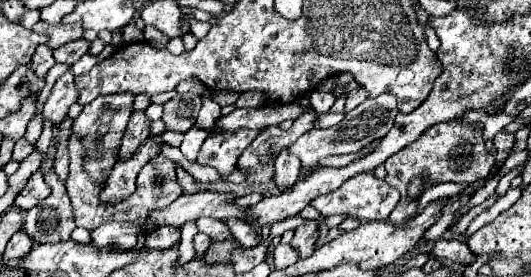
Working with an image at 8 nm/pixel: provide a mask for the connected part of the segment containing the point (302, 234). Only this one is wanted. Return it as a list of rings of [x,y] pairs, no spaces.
[[[308,220],[304,222],[302,226],[296,228],[294,232],[294,238],[292,238],[292,246],[300,252],[300,258],[306,258],[314,252],[314,242],[318,240],[318,228],[316,228],[316,222],[314,220]]]

